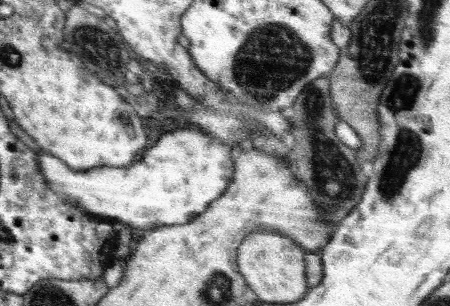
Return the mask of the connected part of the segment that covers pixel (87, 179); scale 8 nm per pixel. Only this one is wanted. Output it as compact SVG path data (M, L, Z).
M189 126L163 133L155 146L144 150L141 160L126 167L97 167L87 171L77 171L70 169L64 162L47 152L39 152L37 161L49 188L57 196L61 196L65 204L73 204L81 209L81 212L87 212L102 220L119 221L128 227L147 231L162 226L184 225L193 220L196 215L205 212L208 204L217 200L231 183L235 154L221 140L213 138L207 132L201 132L199 128Z

